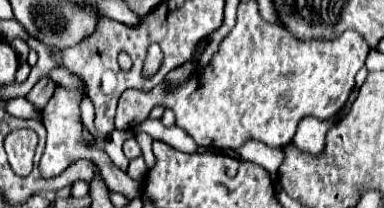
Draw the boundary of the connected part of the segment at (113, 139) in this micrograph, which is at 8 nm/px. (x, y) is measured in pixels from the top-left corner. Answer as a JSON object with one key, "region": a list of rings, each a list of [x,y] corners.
{"region":[[[115,129],[105,140],[105,152],[109,154],[109,158],[117,164],[117,168],[127,172],[129,160],[125,158],[123,153],[123,143],[128,138],[132,137],[132,130],[117,130]]]}

